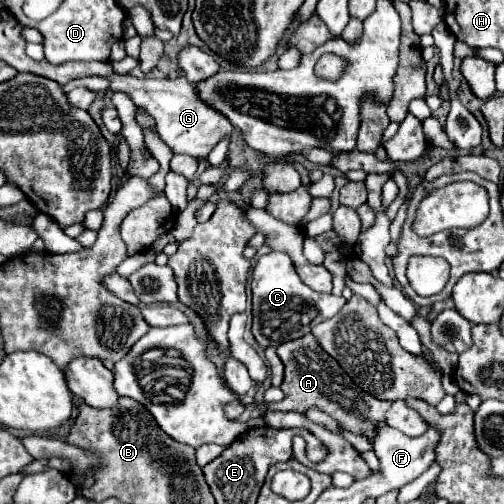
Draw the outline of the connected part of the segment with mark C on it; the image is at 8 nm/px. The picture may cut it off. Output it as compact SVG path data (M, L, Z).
M283 252L263 254L255 266L251 276L251 292L253 292L253 336L255 340L267 346L279 346L287 340L301 338L313 330L319 322L335 316L345 305L343 296L315 292L295 272L291 258Z

